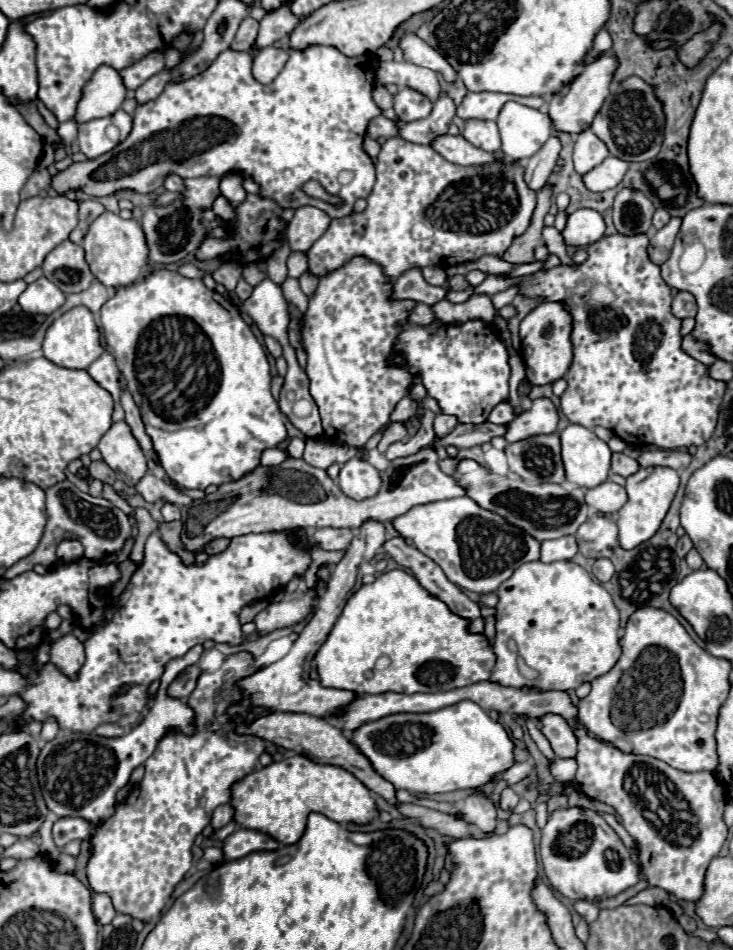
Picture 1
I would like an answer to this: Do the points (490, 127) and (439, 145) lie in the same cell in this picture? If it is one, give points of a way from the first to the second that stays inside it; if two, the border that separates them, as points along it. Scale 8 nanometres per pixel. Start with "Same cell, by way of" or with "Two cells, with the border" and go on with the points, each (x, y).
Two cells, with the border (461, 134), (468, 142), (470, 142), (470, 144), (476, 146), (476, 148), (481, 148), (482, 150), (486, 150), (486, 152), (500, 153)

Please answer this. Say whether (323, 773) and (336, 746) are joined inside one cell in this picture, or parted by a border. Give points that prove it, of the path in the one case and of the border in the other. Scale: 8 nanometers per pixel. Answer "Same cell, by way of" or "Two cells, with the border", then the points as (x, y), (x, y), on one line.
Two cells, with the border (290, 754), (301, 754), (318, 764), (341, 766), (354, 774), (374, 795)

